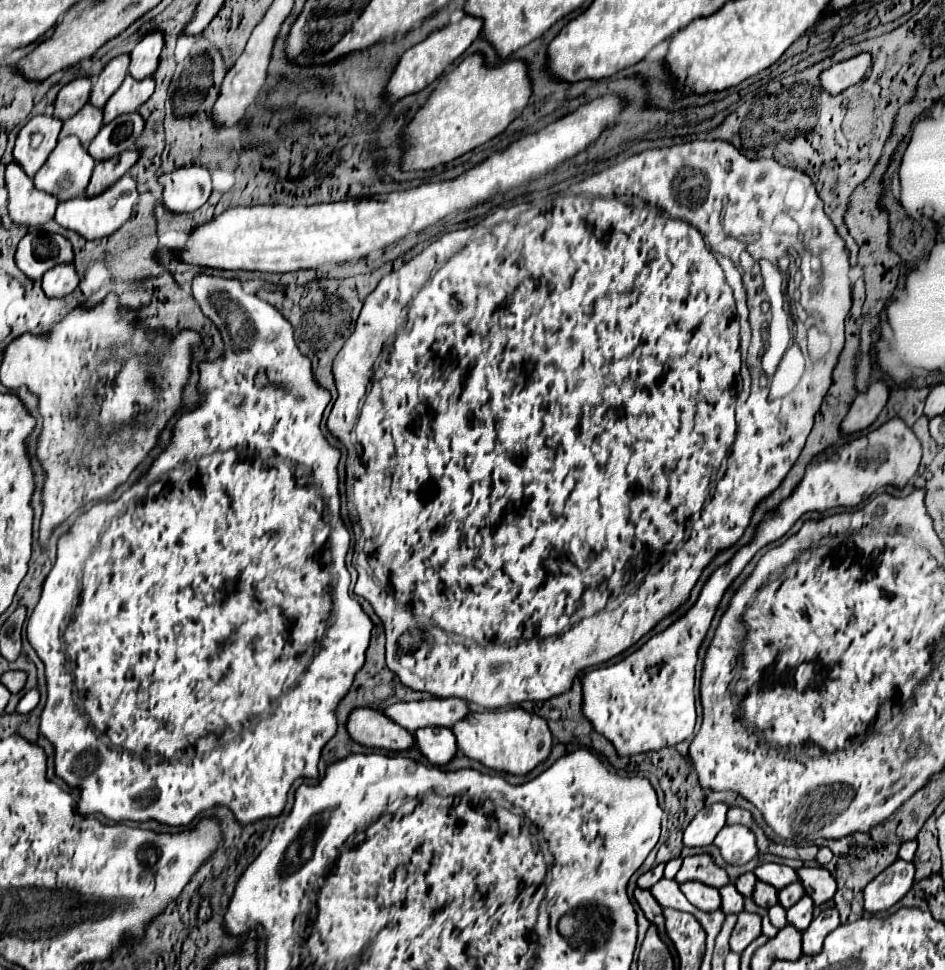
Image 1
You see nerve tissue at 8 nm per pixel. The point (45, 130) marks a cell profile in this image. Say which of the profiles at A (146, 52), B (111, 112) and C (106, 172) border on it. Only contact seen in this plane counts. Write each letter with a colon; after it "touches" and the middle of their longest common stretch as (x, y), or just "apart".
A: apart
B: apart
C: apart

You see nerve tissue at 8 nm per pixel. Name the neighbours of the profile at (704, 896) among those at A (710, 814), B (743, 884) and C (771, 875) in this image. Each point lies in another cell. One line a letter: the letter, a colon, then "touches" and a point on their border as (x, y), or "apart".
A: apart
B: apart
C: apart

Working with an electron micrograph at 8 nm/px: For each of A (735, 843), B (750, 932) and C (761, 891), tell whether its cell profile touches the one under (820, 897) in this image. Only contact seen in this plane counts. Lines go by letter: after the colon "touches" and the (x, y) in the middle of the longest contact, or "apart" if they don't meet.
A: apart
B: apart
C: apart

